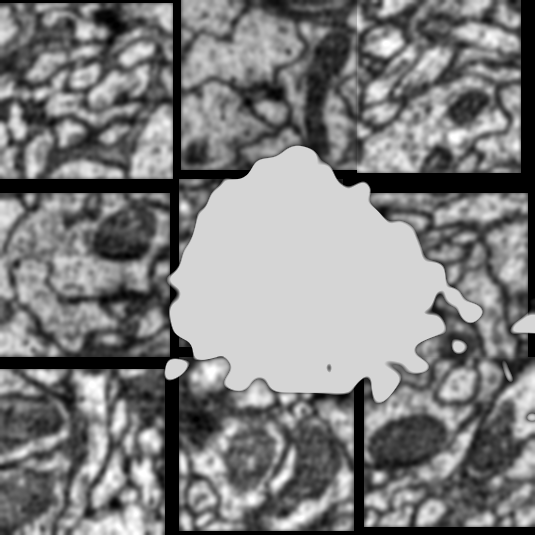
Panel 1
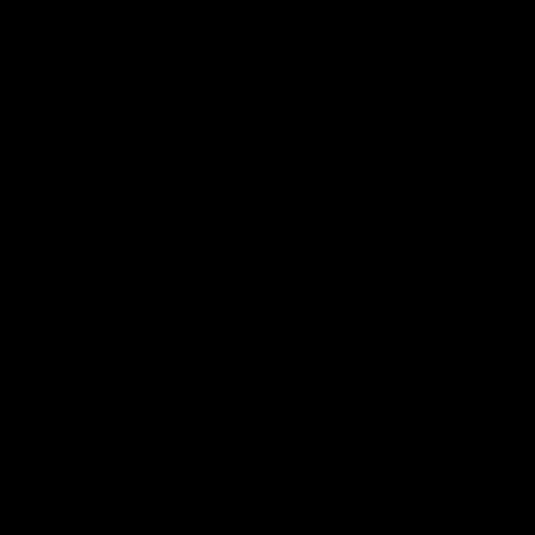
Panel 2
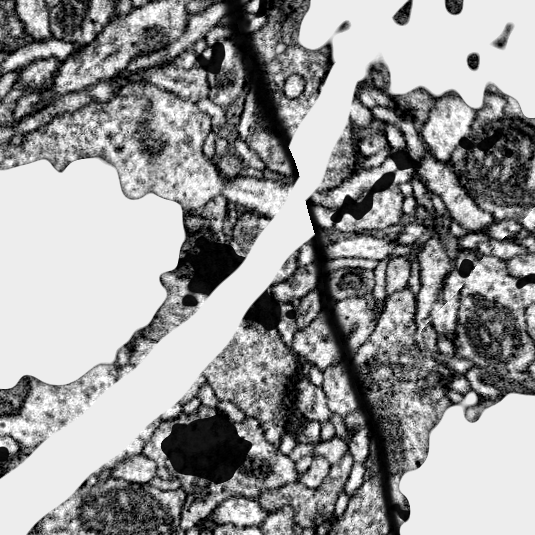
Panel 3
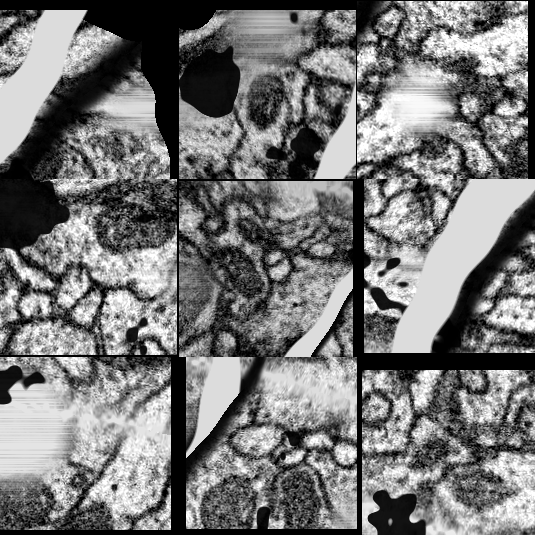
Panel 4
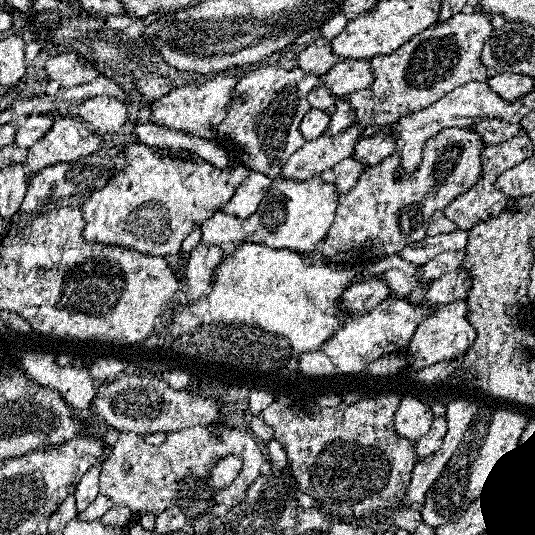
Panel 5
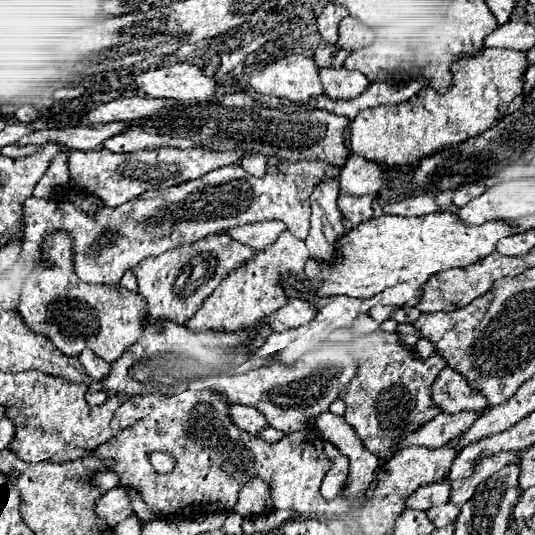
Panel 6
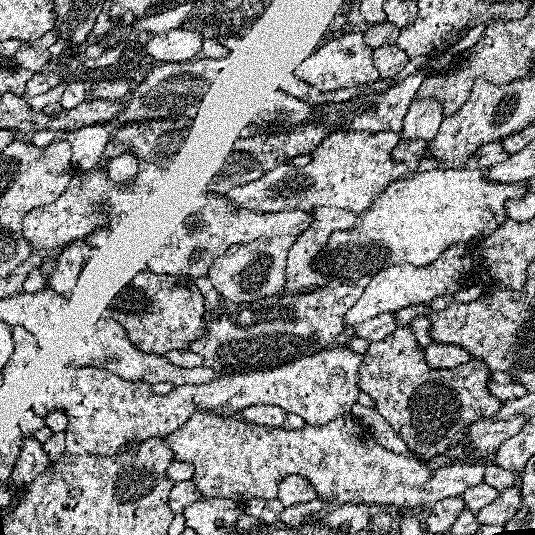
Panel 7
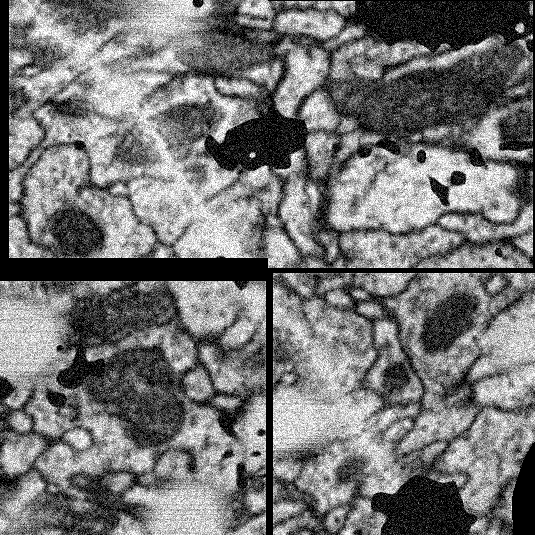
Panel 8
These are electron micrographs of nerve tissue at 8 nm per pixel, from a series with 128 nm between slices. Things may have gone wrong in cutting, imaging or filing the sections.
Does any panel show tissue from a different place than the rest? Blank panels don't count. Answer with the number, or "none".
3

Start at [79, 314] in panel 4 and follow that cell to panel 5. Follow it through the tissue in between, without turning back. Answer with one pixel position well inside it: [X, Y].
[68, 140]

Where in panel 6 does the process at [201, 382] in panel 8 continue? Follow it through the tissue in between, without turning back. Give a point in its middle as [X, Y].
[246, 418]

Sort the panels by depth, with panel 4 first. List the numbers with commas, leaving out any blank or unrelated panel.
4, 1, 5, 7, 6, 8

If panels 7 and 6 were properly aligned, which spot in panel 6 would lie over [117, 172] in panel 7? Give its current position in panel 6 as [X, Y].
[75, 198]

